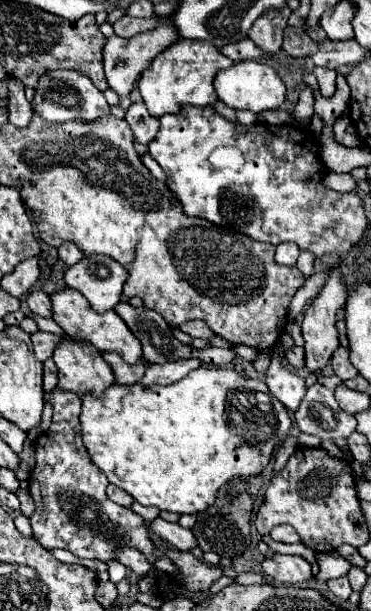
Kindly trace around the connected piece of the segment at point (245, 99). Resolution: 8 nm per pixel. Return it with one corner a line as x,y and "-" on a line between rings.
259,61
233,63
231,67
217,73
213,87
215,87
219,101
223,101
227,107
231,107
235,111
247,109
247,111
253,111
253,113
261,113
261,111
279,109
281,103
285,101
283,81
279,79
279,75
275,73
275,69
271,65
259,63

